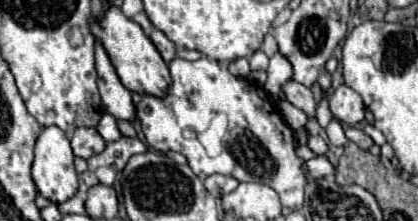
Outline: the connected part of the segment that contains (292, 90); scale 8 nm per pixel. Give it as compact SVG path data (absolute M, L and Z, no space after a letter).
M287 81L283 85L283 93L287 95L289 103L293 103L301 111L305 111L307 117L315 117L315 101L313 101L313 93L309 87L305 87L297 81Z

